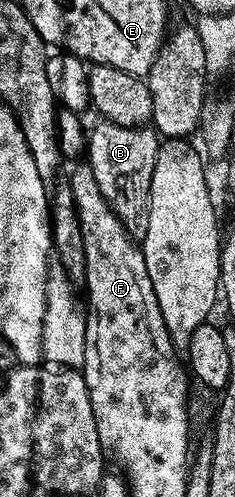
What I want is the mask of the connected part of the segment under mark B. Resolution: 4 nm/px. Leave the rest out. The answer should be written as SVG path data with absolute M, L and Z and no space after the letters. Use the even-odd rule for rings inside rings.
M105 119L99 123L93 128L91 125L87 133L86 163L94 170L98 190L102 190L102 198L106 198L114 214L118 214L122 226L126 226L133 238L143 238L148 229L150 178L154 178L154 162L158 162L161 137L151 126L131 128Z

